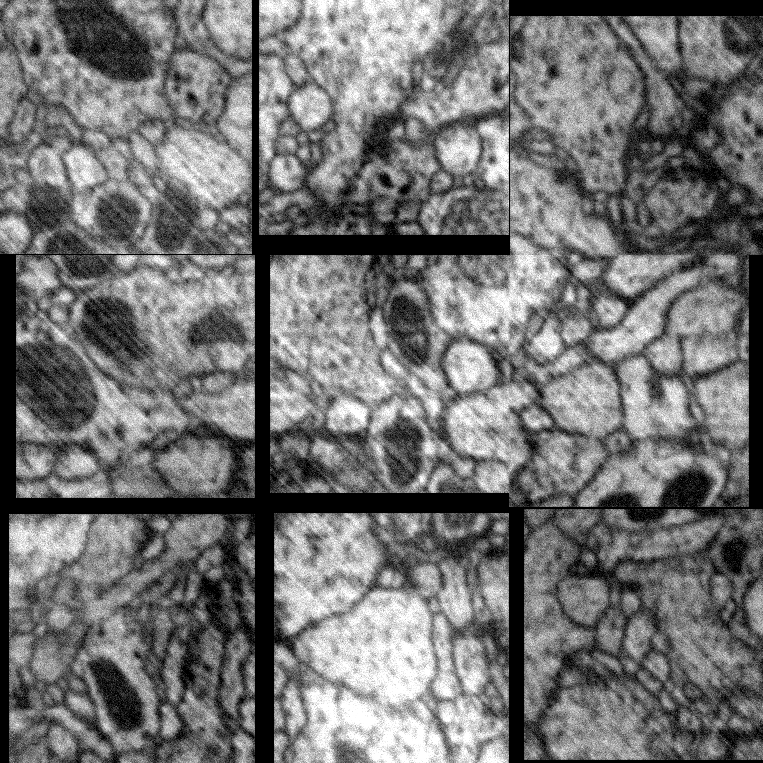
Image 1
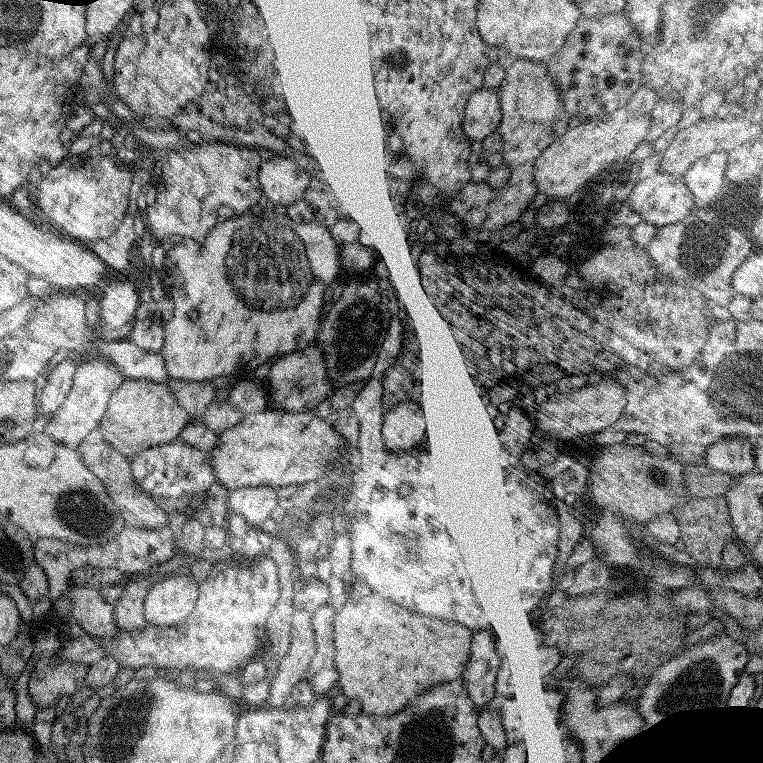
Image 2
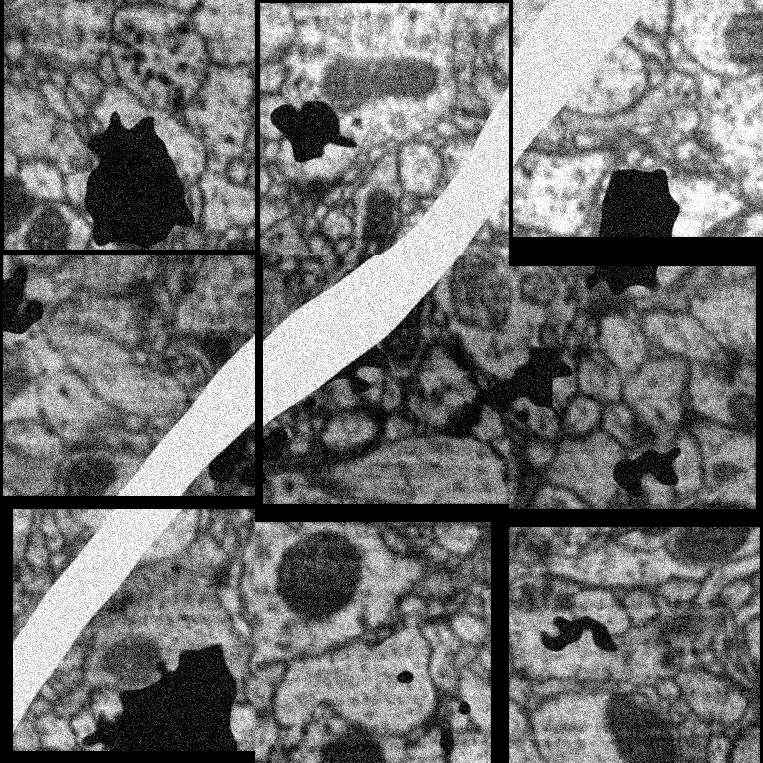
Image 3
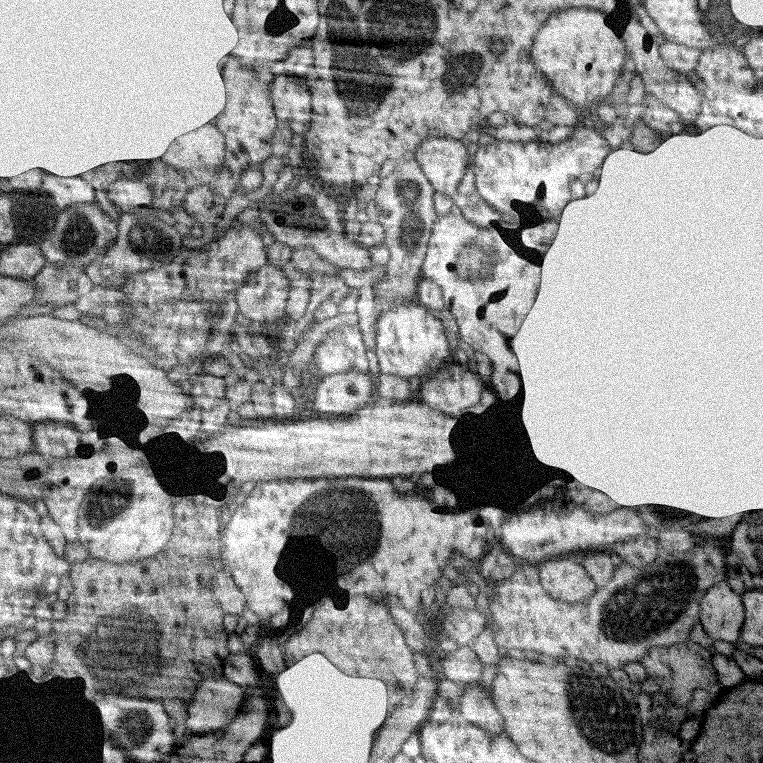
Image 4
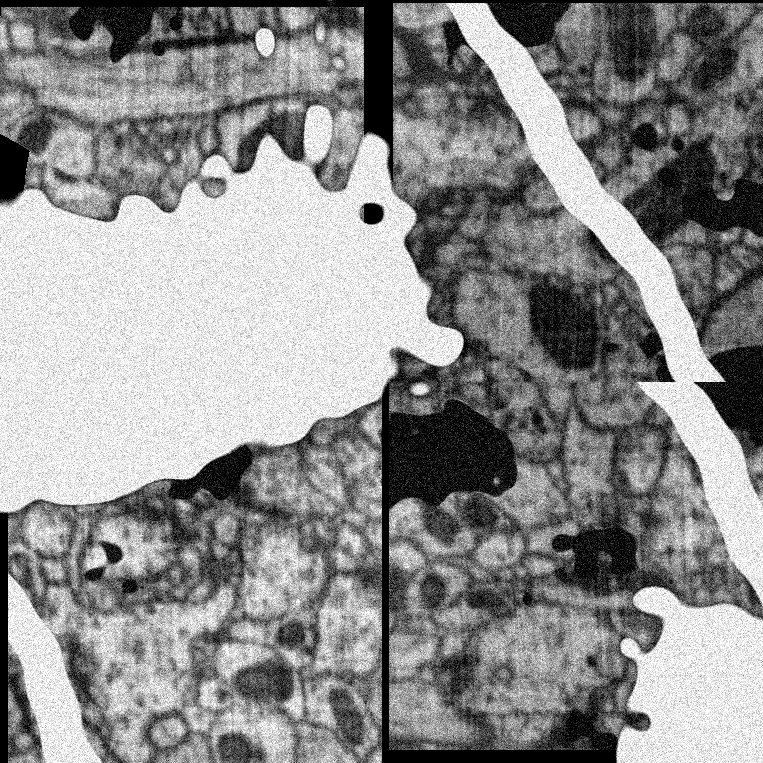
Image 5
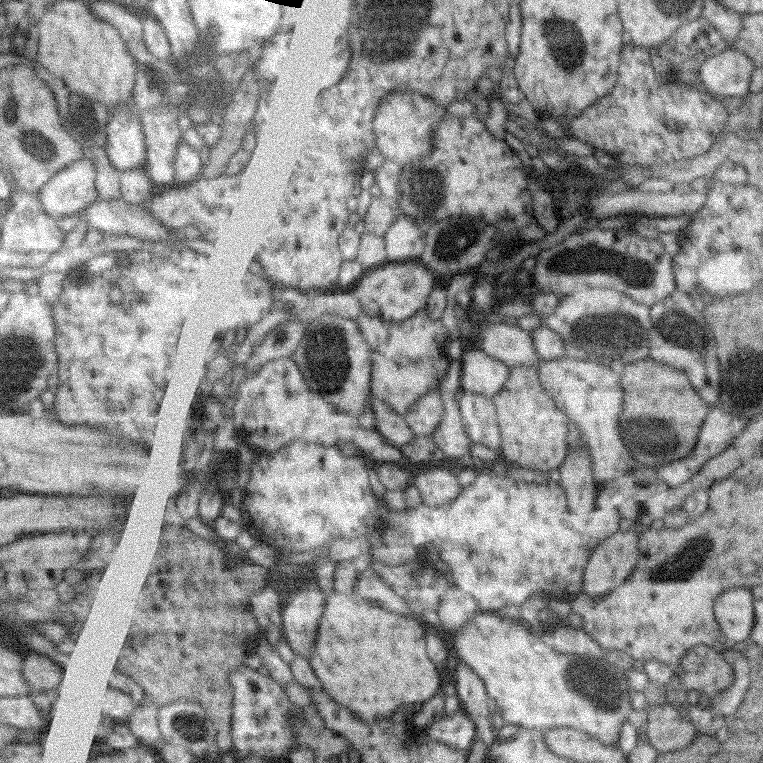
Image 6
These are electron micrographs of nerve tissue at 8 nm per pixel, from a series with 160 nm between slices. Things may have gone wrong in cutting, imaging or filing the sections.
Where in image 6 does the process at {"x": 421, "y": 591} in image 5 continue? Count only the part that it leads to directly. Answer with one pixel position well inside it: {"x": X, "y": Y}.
{"x": 73, "y": 191}

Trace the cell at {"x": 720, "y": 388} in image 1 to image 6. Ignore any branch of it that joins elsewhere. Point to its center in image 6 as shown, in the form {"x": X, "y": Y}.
{"x": 663, "y": 420}

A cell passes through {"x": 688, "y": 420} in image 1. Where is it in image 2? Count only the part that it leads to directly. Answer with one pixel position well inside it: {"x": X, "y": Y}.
{"x": 92, "y": 382}

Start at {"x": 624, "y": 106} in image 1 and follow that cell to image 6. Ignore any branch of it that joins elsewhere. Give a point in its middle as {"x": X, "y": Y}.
{"x": 572, "y": 44}

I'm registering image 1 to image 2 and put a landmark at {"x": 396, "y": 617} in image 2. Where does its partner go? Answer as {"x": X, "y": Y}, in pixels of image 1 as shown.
{"x": 373, "y": 617}

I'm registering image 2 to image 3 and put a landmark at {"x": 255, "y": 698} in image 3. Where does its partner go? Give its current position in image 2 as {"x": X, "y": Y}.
{"x": 489, "y": 655}

